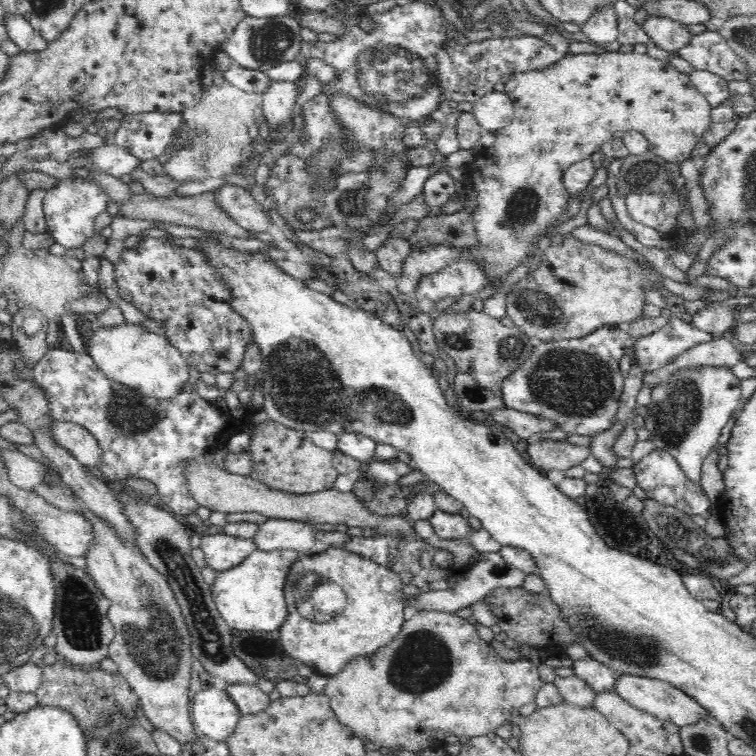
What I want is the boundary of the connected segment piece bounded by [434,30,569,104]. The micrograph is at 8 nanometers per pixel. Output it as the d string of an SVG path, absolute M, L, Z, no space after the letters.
M551 30L541 38L524 35L521 37L491 37L470 44L445 45L436 57L435 78L441 91L441 103L478 102L482 96L493 92L495 84L501 83L504 76L516 72L539 70L558 63L568 51L568 39L562 33Z

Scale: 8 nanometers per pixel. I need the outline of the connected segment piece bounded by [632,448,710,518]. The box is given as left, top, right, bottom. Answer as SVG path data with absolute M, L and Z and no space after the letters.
M655 448L633 466L638 486L645 490L648 499L656 500L660 504L679 508L687 514L701 514L710 517L710 501L701 487L696 487L692 481L686 479L678 461L662 448Z

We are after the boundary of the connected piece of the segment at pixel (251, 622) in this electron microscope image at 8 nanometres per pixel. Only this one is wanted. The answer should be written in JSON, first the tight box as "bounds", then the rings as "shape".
{"bounds":[211,549,299,632],"shape":[[[279,549],[278,551],[252,552],[235,568],[218,572],[211,588],[215,607],[230,629],[264,630],[274,632],[282,626],[288,617],[286,599],[284,599],[284,581],[290,566],[299,560],[298,551]]]}

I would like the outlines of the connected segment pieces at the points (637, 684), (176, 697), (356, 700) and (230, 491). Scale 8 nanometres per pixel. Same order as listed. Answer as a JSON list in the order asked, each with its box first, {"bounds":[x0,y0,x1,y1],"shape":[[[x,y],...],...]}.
[{"bounds":[613,675,712,728],"shape":[[[621,675],[616,680],[613,692],[636,708],[649,712],[660,720],[667,720],[672,724],[676,724],[680,728],[686,726],[686,724],[694,724],[694,722],[698,722],[702,718],[712,719],[708,711],[702,708],[696,700],[691,699],[690,696],[681,692],[678,688],[660,680],[642,676]]]},{"bounds":[79,508,201,744],"shape":[[[82,508],[79,513],[92,523],[96,538],[90,552],[85,556],[88,563],[88,575],[96,581],[96,587],[111,603],[108,619],[113,625],[114,638],[109,646],[109,657],[117,664],[118,673],[139,697],[144,714],[153,726],[167,732],[181,744],[186,744],[194,737],[199,738],[201,734],[193,725],[191,703],[188,698],[190,672],[194,665],[192,662],[194,655],[190,650],[190,633],[166,578],[155,570],[141,553],[135,552],[132,546],[125,546],[106,521],[92,515],[92,512],[86,508]]]},{"bounds":[323,611,542,754],"shape":[[[420,611],[411,620],[405,622],[401,631],[390,641],[390,644],[378,648],[374,654],[350,659],[338,674],[329,678],[323,694],[331,701],[330,704],[337,716],[338,725],[350,727],[350,730],[363,741],[373,742],[380,747],[393,748],[399,752],[410,751],[429,754],[429,749],[434,748],[436,742],[442,742],[444,736],[448,736],[448,734],[474,737],[495,732],[498,726],[502,726],[502,724],[509,722],[513,716],[518,715],[524,704],[535,702],[536,694],[542,686],[537,665],[524,659],[506,662],[500,658],[496,655],[494,648],[476,633],[471,619],[464,620],[464,618],[458,618],[450,612]]]},{"bounds":[185,459,416,536],"shape":[[[196,459],[187,466],[185,472],[190,494],[196,499],[199,506],[207,506],[210,510],[218,512],[258,512],[264,514],[268,519],[305,520],[316,524],[326,524],[333,528],[338,524],[348,526],[362,526],[372,528],[379,534],[390,534],[395,532],[399,536],[416,536],[412,529],[412,521],[403,516],[378,516],[370,513],[356,495],[349,492],[341,492],[335,488],[321,490],[309,494],[295,495],[292,492],[284,492],[266,486],[262,481],[251,476],[232,474],[220,469],[208,459]]]}]

